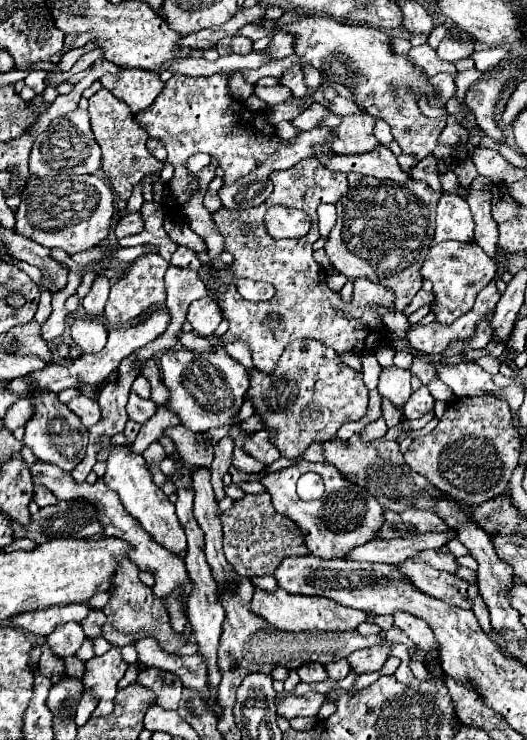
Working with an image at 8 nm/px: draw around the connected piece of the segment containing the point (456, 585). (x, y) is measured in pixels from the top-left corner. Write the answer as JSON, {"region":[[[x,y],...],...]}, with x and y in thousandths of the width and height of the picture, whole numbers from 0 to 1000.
{"region":[[[769,757],[753,765],[757,765],[757,770],[765,770],[772,776],[772,781],[780,781],[780,786],[795,797],[803,797],[806,803],[833,808],[848,816],[894,822],[901,808],[913,808],[909,795],[901,789],[882,786],[882,784],[867,781],[863,776],[837,773],[818,765],[803,765],[803,759],[780,759],[780,757]]]}

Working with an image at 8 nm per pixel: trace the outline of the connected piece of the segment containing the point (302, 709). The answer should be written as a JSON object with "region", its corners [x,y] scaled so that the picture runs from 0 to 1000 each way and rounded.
{"region":[[[586,932],[571,941],[560,941],[556,935],[541,935],[526,962],[541,970],[552,970],[552,968],[602,968],[613,949],[617,949],[617,938],[598,935],[598,932]]]}

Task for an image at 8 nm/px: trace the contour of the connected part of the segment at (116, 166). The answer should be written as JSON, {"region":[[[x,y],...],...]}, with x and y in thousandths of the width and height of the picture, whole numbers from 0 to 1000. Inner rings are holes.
{"region":[[[192,119],[184,127],[169,132],[169,157],[173,157],[173,176],[192,197],[195,205],[195,222],[192,222],[192,235],[211,246],[214,257],[226,262],[230,270],[245,270],[252,251],[279,235],[294,235],[309,227],[309,219],[287,211],[279,203],[275,192],[283,186],[279,176],[271,176],[256,154],[241,141],[233,141],[226,132],[218,132],[207,122]]]}

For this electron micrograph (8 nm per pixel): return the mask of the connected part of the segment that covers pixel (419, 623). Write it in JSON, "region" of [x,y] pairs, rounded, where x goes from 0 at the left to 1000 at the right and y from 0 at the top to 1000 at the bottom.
{"region":[[[765,827],[746,830],[746,835],[750,835],[750,846],[753,846],[757,851],[765,851],[795,876],[803,876],[803,878],[810,878],[810,881],[833,884],[837,876],[833,876],[833,868],[829,868],[829,862],[825,862],[825,857],[822,857],[822,851],[814,851],[814,849],[806,846],[806,841],[803,841],[799,835],[787,835],[787,832],[765,830]]]}

